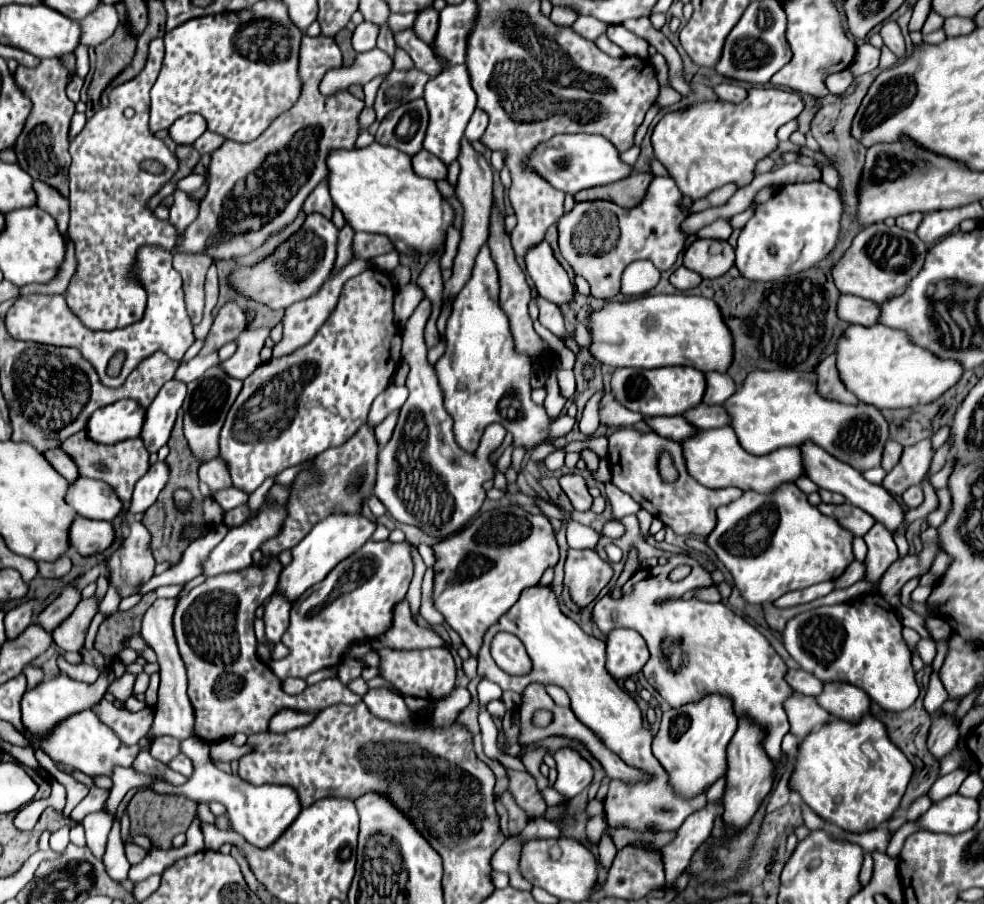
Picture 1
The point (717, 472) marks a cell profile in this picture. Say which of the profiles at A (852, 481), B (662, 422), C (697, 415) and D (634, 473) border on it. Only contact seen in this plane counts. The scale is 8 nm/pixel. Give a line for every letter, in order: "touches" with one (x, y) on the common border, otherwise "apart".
A: touches (801, 460)
B: touches (687, 437)
C: touches (712, 428)
D: touches (696, 479)

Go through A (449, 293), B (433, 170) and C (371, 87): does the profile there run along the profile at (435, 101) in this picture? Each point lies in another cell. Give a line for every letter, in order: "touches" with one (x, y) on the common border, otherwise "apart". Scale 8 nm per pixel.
A: touches (459, 149)
B: touches (436, 157)
C: apart

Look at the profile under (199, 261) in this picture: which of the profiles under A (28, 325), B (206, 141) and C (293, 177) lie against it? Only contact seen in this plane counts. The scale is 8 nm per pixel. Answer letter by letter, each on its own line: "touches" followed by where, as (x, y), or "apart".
A: touches (183, 289)
B: apart
C: touches (196, 252)

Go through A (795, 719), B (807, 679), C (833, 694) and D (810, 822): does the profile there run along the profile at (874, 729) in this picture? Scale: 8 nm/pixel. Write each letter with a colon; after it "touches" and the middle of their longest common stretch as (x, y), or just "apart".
A: touches (815, 729)
B: apart
C: touches (847, 721)
D: touches (815, 812)

